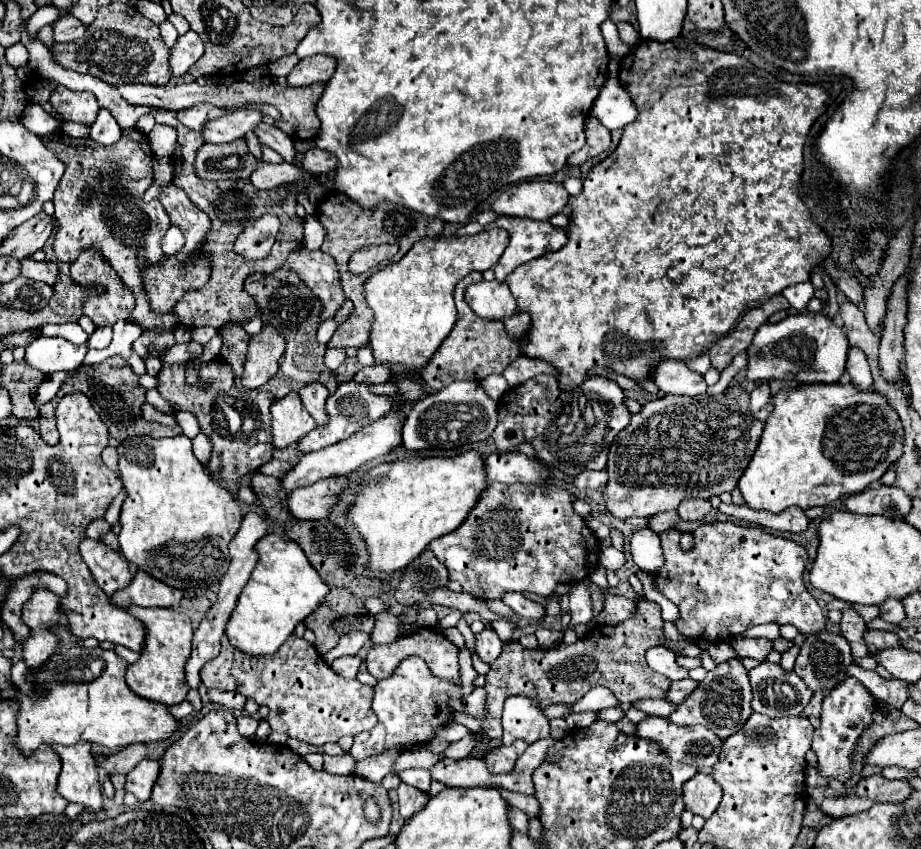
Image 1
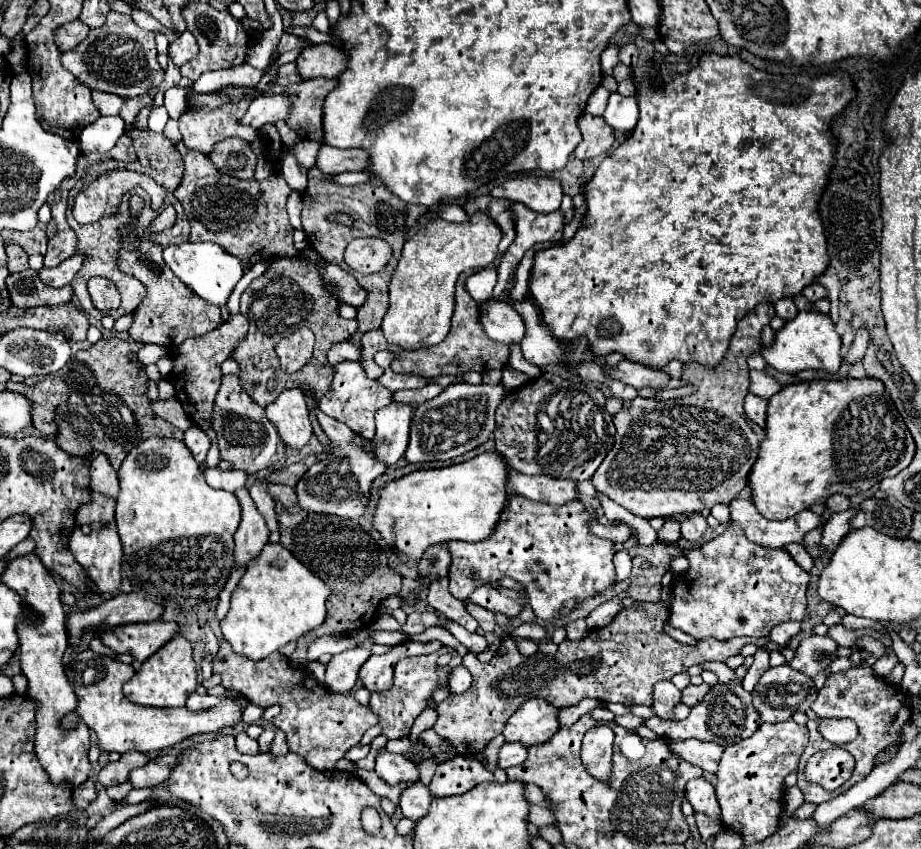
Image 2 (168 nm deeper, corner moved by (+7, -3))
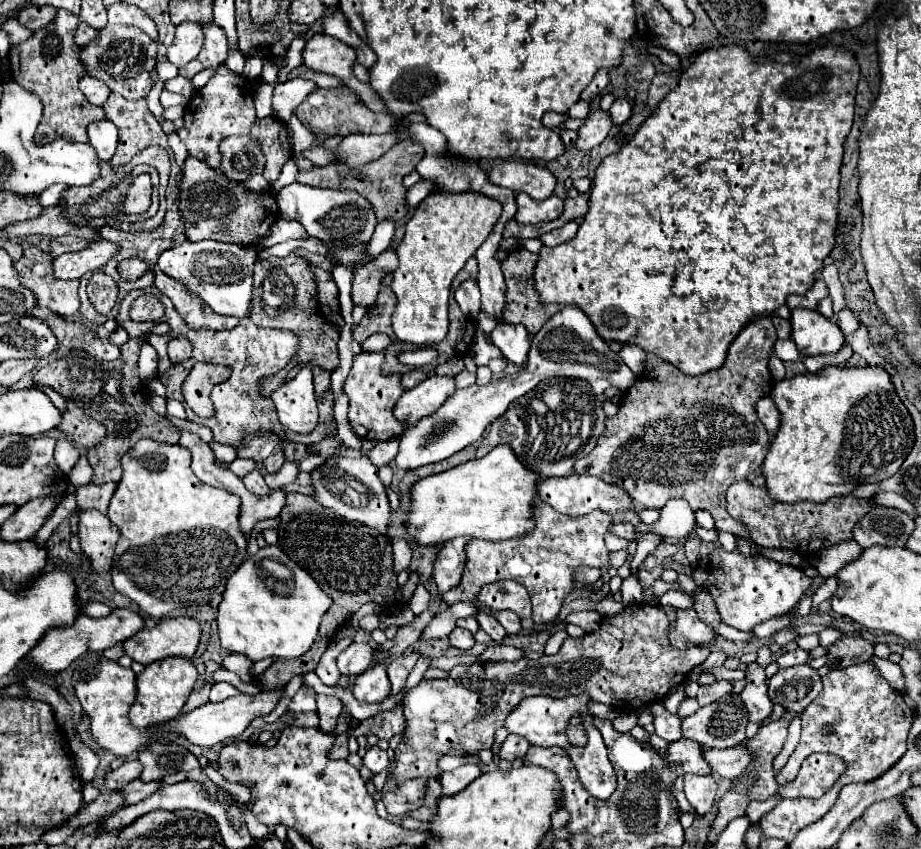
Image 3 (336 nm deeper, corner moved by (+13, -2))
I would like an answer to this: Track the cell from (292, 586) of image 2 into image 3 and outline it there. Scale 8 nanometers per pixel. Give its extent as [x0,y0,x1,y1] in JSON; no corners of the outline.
[217,546,333,662]

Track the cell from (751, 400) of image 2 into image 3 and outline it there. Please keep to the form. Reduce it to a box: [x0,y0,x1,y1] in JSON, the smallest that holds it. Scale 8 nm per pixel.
[757,396,779,436]

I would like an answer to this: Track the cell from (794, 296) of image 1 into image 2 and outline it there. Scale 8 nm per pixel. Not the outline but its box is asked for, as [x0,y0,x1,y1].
[775,297,799,321]

